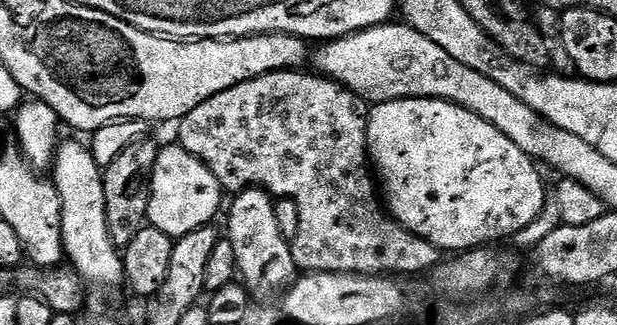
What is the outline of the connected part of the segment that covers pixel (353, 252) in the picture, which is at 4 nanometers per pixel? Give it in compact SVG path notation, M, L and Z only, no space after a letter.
M277 70L271 74L264 76L256 76L252 80L244 80L244 84L236 84L236 88L228 88L228 92L220 92L220 96L212 96L212 100L204 100L204 104L200 104L200 108L192 108L192 112L188 112L188 116L184 116L177 123L178 138L176 138L177 145L183 146L188 152L192 152L192 156L196 156L196 160L200 160L212 172L212 176L216 176L216 180L222 186L223 191L237 192L247 188L257 188L260 190L269 190L275 199L291 198L298 202L300 208L300 228L296 232L296 236L292 240L292 249L294 251L294 263L298 265L299 271L309 273L338 273L338 274L354 274L354 275L375 275L375 276L400 276L398 274L422 274L433 271L434 267L440 261L440 251L438 247L431 244L428 240L424 240L420 236L416 236L412 231L406 230L398 223L395 218L391 218L389 213L384 209L383 203L380 201L379 191L376 189L376 178L372 173L371 163L368 161L368 151L366 148L366 120L368 117L368 106L363 99L359 98L357 94L353 94L346 87L334 82L331 78L324 78L317 73L309 72L310 74L302 74L306 72L299 72L298 70Z

